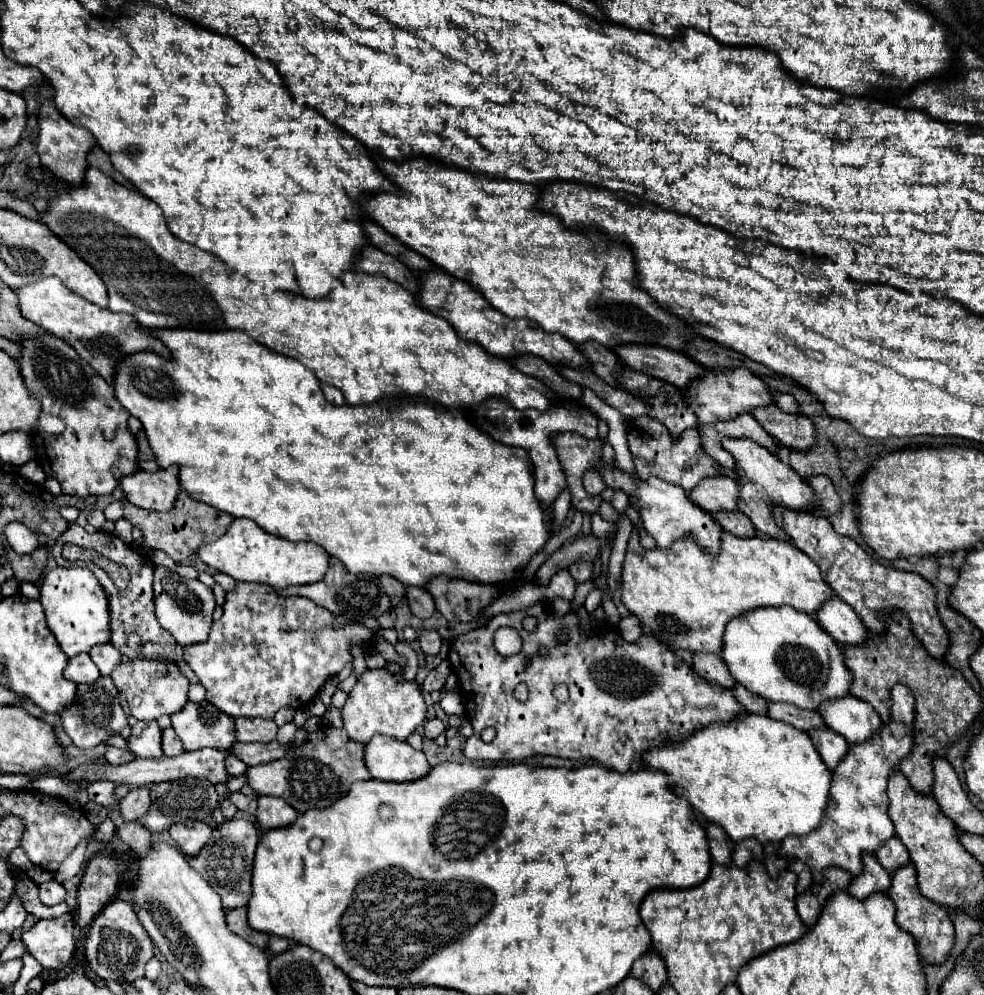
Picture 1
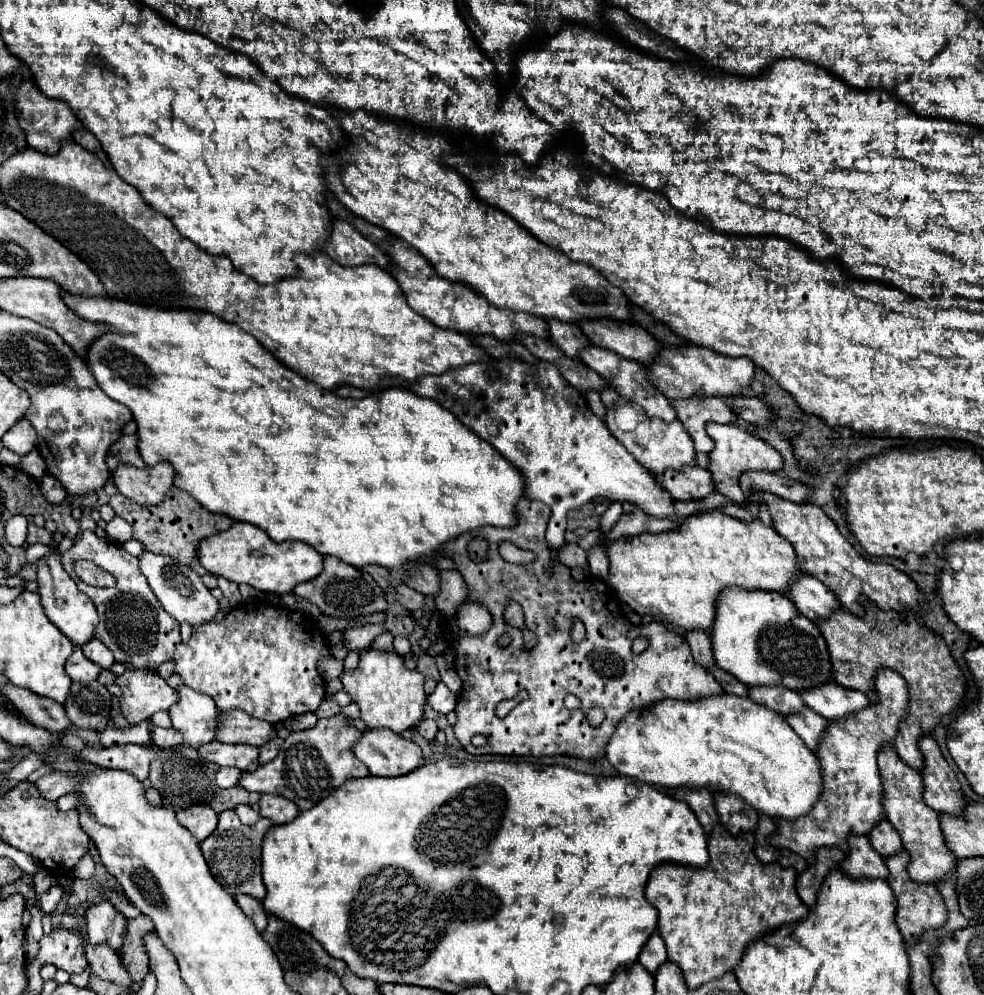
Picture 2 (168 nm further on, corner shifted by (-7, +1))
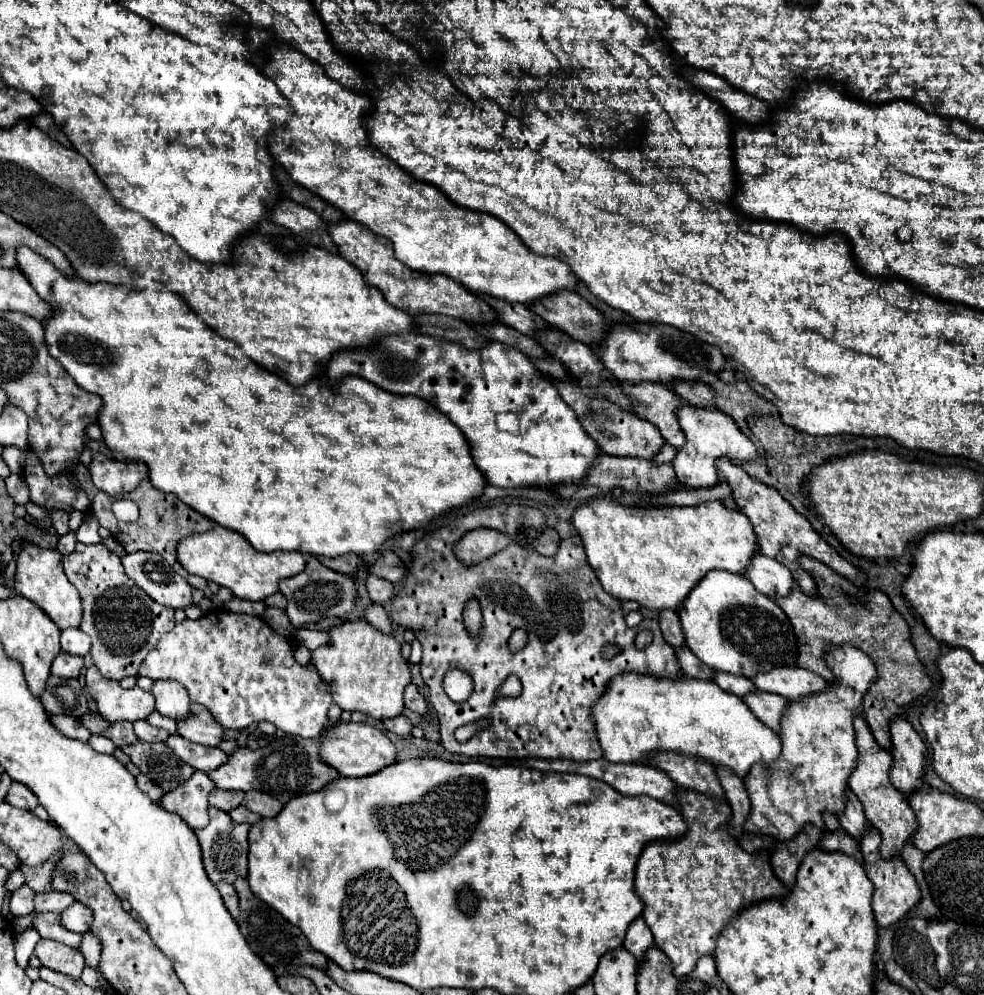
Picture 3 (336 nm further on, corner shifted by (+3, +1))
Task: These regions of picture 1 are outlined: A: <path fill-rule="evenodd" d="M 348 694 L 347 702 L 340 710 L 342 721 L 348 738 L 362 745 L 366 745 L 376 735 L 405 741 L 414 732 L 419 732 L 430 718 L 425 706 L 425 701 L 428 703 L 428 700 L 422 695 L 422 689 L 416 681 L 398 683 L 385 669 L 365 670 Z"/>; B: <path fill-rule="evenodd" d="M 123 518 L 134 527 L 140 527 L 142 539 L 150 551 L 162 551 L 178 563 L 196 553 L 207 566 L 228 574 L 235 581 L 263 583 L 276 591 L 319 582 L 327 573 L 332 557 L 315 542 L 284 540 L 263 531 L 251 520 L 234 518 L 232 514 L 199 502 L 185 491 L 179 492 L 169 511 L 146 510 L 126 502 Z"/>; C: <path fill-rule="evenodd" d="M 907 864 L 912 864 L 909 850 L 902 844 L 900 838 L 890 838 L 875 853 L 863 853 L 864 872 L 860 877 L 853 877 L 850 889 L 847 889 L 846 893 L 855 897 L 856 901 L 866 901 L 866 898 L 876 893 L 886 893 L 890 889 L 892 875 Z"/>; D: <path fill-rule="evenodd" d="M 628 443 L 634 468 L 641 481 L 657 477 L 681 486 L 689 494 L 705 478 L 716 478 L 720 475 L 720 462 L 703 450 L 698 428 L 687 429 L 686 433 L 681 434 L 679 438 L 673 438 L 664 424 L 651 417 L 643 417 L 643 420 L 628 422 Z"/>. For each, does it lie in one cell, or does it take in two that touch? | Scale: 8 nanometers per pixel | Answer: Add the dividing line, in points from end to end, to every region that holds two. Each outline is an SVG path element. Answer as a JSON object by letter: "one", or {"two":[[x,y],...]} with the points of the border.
{"A":"one","B":{"two":[[234,518],[226,531],[217,540],[210,544],[201,545],[196,552]]},"C":{"two":[[874,853],[879,863],[892,874]]},"D":"one"}

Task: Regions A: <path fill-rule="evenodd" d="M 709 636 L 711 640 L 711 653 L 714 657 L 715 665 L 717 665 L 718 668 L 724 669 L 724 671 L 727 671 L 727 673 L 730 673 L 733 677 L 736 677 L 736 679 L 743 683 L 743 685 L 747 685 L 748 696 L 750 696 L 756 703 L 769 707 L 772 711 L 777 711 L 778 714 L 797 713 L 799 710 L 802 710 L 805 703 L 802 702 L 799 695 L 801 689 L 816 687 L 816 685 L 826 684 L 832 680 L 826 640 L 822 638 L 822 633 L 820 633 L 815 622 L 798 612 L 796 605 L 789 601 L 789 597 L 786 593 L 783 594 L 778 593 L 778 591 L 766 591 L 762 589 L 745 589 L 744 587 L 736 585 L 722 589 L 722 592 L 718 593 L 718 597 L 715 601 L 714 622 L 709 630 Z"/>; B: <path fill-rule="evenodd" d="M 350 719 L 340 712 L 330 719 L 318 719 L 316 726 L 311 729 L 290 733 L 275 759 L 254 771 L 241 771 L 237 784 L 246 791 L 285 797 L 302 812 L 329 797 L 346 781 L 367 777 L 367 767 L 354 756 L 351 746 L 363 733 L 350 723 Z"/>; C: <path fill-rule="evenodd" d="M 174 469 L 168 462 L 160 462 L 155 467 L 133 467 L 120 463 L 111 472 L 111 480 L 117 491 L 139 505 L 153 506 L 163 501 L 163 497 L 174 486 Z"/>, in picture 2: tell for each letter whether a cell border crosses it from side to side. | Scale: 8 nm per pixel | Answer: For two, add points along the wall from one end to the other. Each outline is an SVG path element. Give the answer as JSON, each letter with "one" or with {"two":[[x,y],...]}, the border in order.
{"A":{"two":[[748,686],[778,685],[798,692]]},"B":"one","C":"one"}

